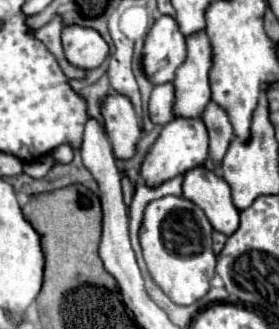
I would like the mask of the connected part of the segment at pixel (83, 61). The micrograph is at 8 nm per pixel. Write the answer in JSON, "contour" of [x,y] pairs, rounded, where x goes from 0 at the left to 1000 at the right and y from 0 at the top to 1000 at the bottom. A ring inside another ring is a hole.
{"contour":[[[280,73],[229,79],[222,91],[222,140],[237,176],[294,213],[344,207],[387,170],[380,122],[337,91]]]}

